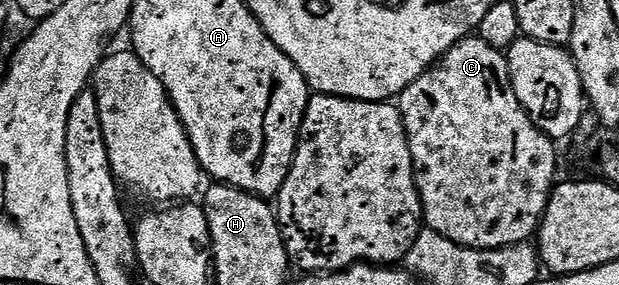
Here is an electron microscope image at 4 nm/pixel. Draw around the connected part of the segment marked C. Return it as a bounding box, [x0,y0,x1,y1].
[398,35,557,249]

